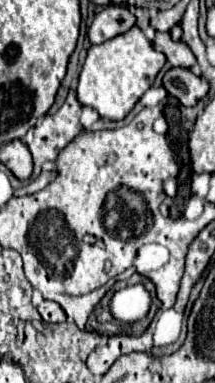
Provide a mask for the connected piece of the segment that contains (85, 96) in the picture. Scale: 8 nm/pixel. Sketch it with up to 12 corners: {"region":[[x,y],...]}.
{"region":[[139,27],[91,45],[77,99],[123,119],[165,55]]}

